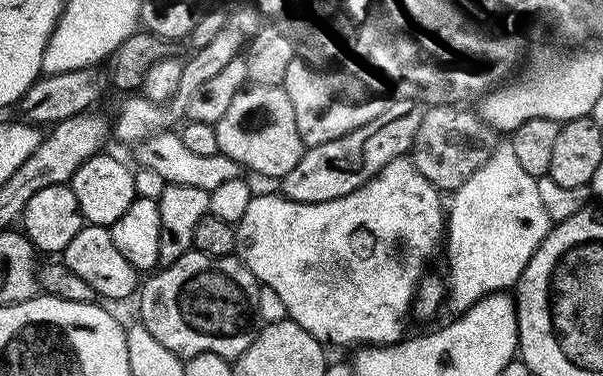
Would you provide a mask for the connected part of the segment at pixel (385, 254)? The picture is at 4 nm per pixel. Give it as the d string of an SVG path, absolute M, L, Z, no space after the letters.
M409 156L397 157L392 159L392 163L388 163L377 173L368 183L361 185L356 191L352 191L348 195L344 195L340 199L332 199L328 203L316 203L315 205L301 205L288 198L266 193L263 197L258 195L251 196L248 203L248 211L244 211L244 215L236 223L234 231L234 248L236 256L243 265L248 267L248 271L254 277L254 280L272 287L272 291L276 291L276 295L280 295L280 303L284 303L286 308L286 316L297 328L308 331L308 335L312 335L320 343L331 341L334 345L346 345L349 341L362 341L367 346L371 345L394 345L398 341L403 340L402 319L411 310L412 302L415 300L417 289L422 277L422 271L426 265L426 260L433 253L434 248L438 245L438 239L444 235L444 201L440 198L439 190L435 189L432 183L428 183L428 179L424 179L424 175L420 175L420 171L416 171L416 167L410 161Z

